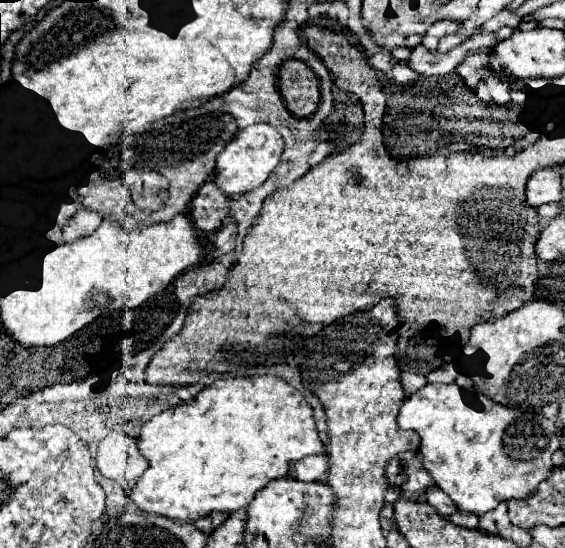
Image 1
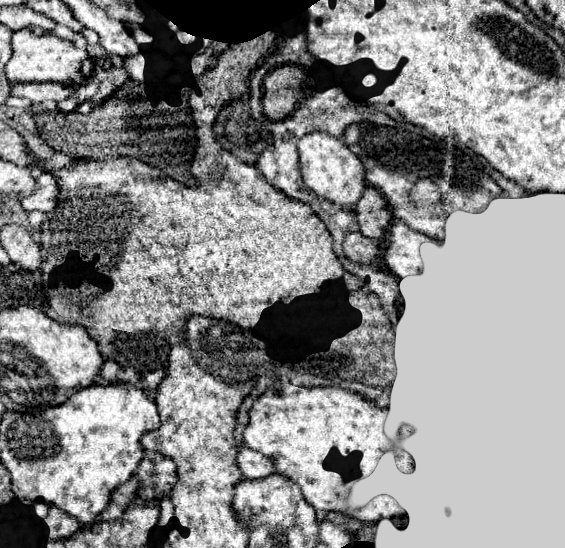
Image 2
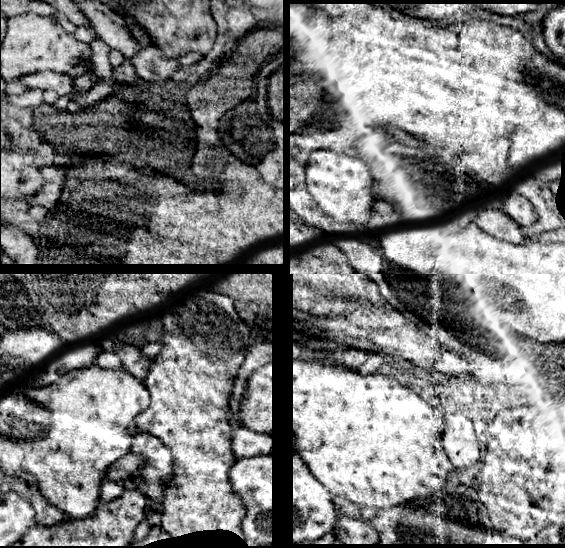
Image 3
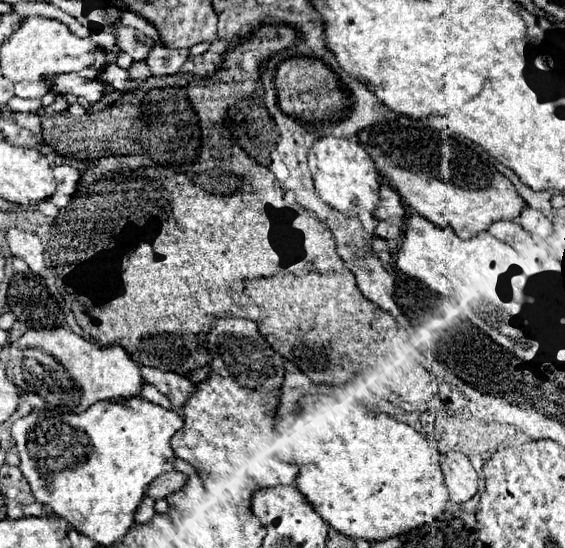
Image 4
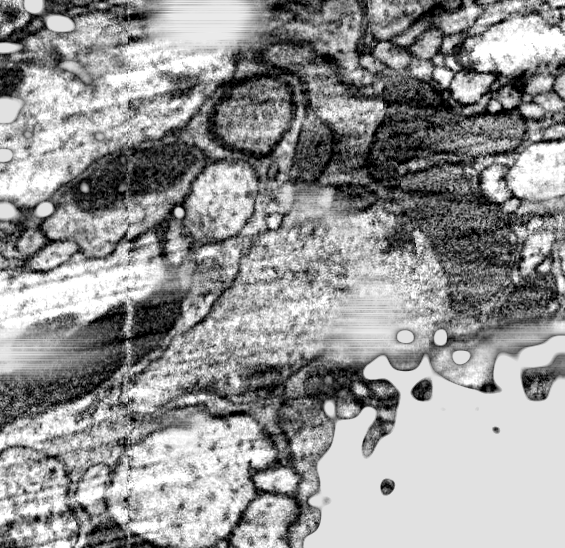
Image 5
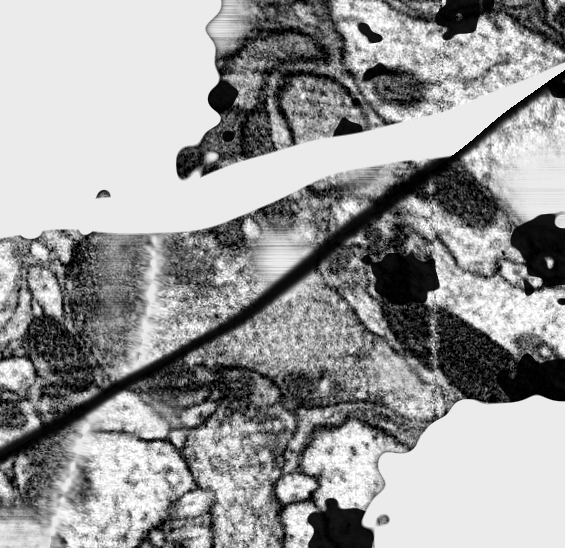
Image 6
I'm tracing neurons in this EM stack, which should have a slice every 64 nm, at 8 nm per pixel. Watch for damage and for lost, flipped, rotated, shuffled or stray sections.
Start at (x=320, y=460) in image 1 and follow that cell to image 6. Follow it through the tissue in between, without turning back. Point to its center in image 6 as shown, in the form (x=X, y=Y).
(x=291, y=488)

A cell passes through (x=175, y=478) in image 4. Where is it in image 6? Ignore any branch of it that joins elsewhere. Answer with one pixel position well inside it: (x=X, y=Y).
(x=199, y=502)

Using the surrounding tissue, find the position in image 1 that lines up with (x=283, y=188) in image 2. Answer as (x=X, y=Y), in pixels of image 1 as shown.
(x=290, y=184)

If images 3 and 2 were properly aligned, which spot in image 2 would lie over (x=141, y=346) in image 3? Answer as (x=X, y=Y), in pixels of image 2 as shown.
(x=157, y=373)

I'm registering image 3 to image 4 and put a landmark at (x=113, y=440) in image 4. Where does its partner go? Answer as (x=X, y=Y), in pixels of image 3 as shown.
(x=83, y=418)

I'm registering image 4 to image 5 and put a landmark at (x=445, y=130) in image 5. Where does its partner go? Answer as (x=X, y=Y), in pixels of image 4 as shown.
(x=124, y=136)

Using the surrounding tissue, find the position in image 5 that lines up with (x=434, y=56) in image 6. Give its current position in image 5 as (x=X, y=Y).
(x=136, y=56)

